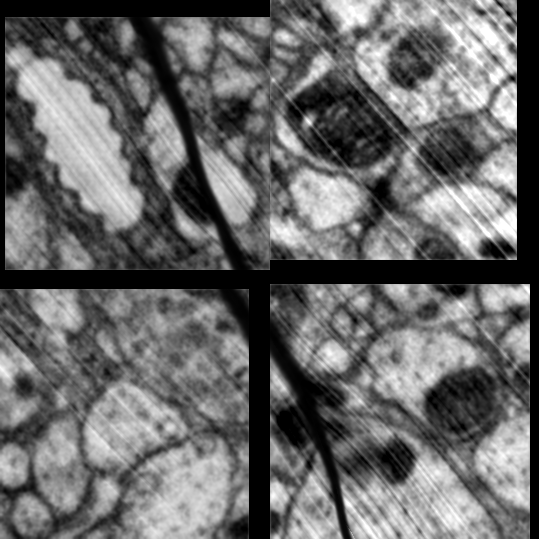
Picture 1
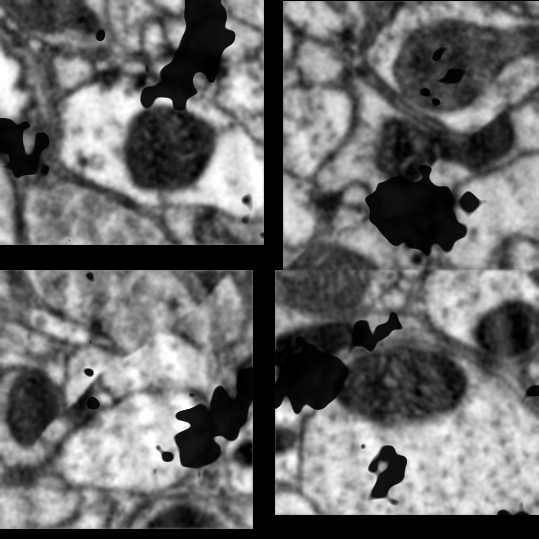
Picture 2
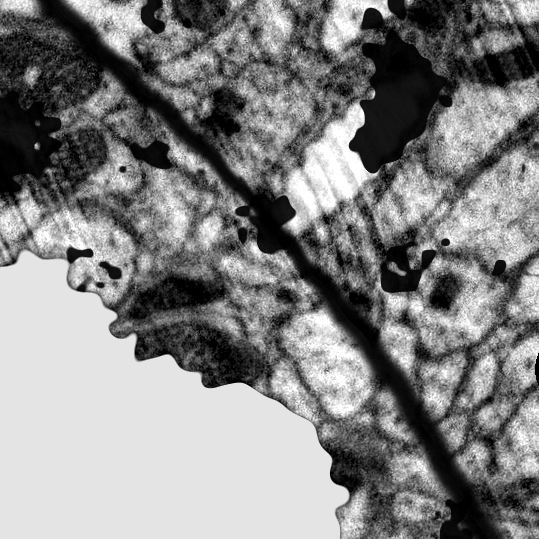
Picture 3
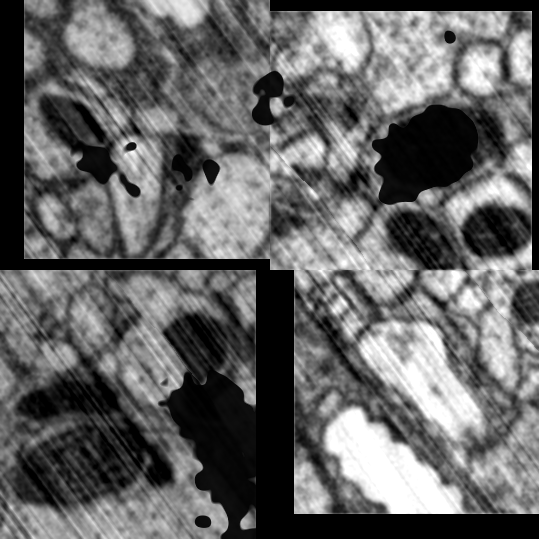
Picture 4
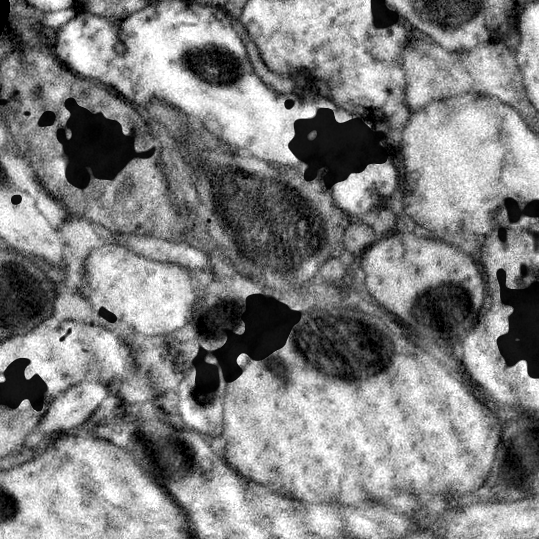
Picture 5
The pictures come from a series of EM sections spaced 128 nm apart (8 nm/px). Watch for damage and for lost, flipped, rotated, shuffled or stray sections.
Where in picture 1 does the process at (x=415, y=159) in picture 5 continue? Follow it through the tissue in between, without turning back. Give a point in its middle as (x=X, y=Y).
(x=499, y=246)

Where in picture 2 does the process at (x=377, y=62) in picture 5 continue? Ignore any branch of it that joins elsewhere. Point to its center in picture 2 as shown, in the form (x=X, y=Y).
(x=297, y=128)

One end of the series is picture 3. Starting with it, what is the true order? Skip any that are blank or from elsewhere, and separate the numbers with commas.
3, 4, 1, 2, 5

